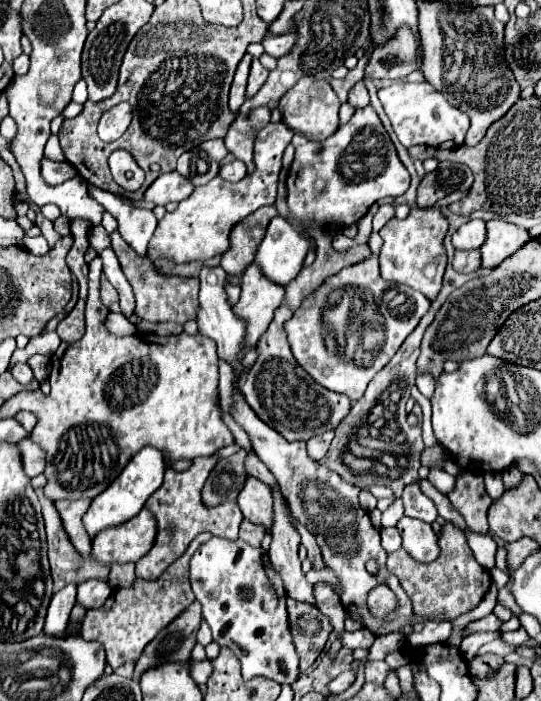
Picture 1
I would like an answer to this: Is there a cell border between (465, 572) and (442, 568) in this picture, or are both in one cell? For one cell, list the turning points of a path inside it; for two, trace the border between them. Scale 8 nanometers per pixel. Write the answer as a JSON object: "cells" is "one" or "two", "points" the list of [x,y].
{"cells":"one","points":[[457,561]]}

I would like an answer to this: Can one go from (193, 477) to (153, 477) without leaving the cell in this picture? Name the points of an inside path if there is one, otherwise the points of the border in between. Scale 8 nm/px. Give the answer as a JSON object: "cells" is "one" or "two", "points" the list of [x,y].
{"cells":"two","points":[[144,508],[149,497],[163,485],[164,474],[169,467]]}

